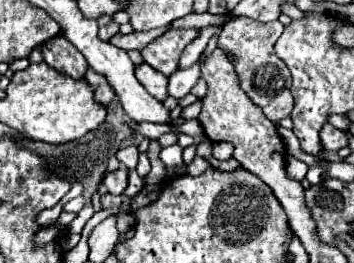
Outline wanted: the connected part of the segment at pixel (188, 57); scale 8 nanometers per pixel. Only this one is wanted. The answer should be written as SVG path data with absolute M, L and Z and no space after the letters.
M206 27L206 29L200 29L200 37L198 37L196 41L192 41L192 45L188 45L188 47L182 51L178 69L188 69L188 67L192 67L192 65L198 61L200 53L206 49L206 45L208 45L208 41L210 41L210 37L214 35L216 29L220 29L220 27Z

